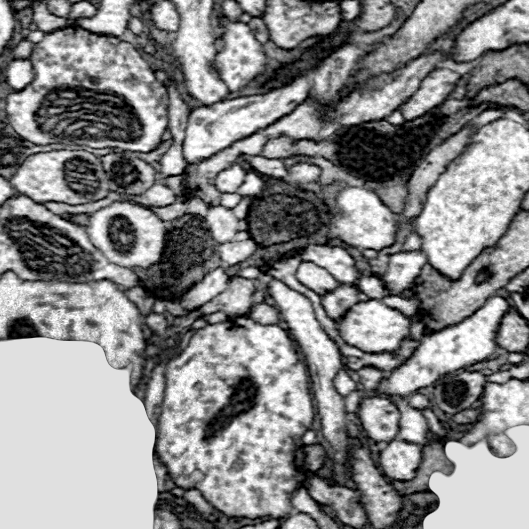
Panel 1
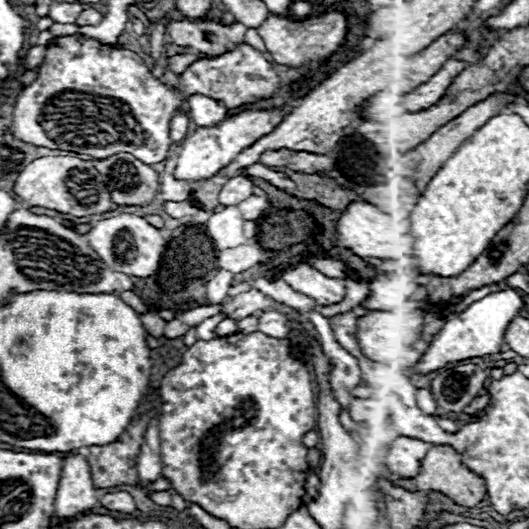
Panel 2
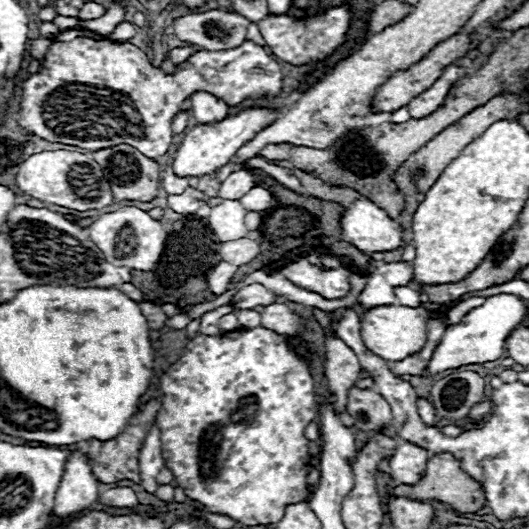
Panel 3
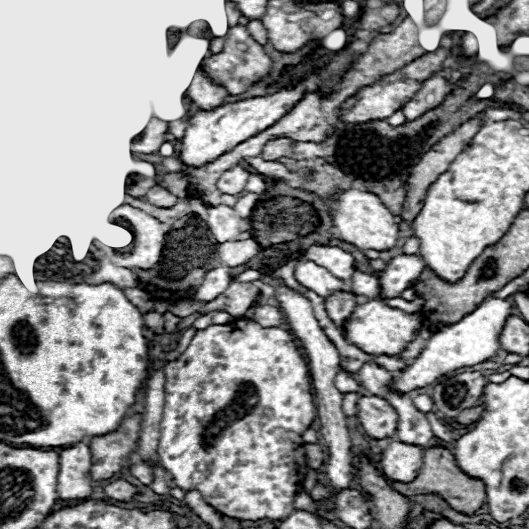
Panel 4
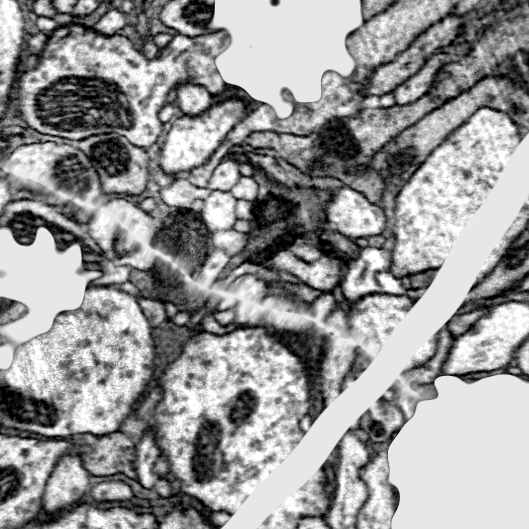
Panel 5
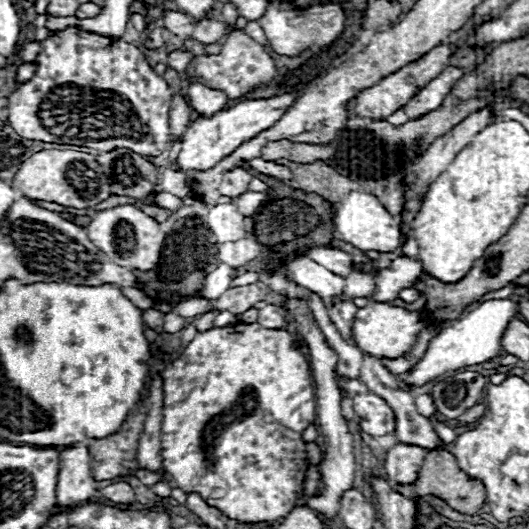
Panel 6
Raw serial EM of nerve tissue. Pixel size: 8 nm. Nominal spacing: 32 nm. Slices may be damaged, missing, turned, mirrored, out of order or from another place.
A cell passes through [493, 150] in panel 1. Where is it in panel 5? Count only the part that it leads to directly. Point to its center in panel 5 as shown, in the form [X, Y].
[463, 183]

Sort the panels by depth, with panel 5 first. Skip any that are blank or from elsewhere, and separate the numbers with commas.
5, 3, 2, 6, 4, 1

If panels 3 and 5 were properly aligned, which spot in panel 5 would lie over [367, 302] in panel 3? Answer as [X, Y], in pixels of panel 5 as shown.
[352, 289]

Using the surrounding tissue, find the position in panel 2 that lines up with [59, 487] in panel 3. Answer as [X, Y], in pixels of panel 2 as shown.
[58, 494]

